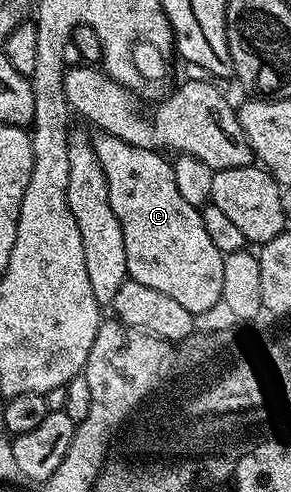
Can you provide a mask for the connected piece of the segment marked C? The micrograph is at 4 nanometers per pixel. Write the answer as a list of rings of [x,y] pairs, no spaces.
[[[104,132],[96,136],[98,138],[92,139],[91,145],[107,176],[111,208],[115,208],[115,216],[119,216],[119,224],[123,228],[128,277],[139,284],[147,284],[147,288],[155,288],[155,292],[171,296],[171,300],[183,304],[183,308],[187,308],[187,312],[195,316],[207,312],[215,303],[222,301],[225,255],[215,248],[214,242],[207,236],[201,219],[202,211],[183,200],[183,195],[175,184],[172,161],[164,153],[127,144]]]

